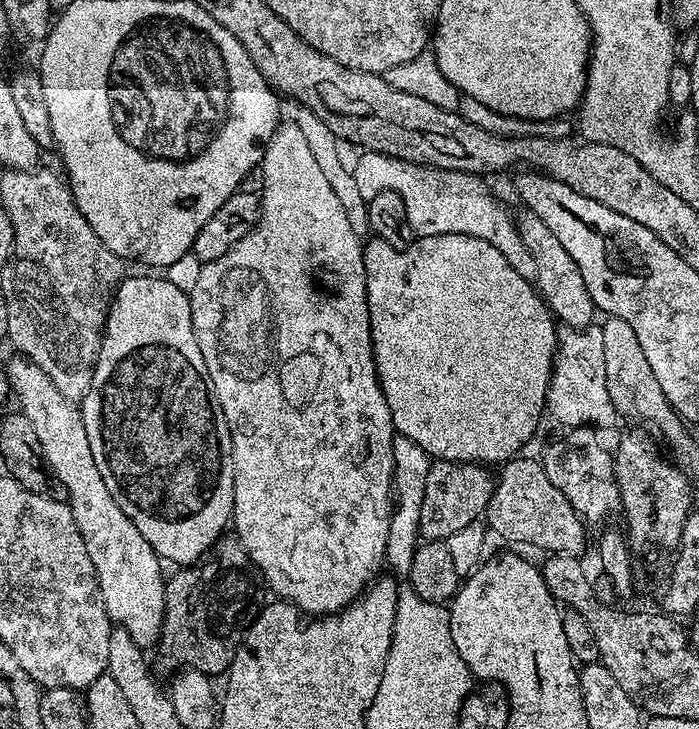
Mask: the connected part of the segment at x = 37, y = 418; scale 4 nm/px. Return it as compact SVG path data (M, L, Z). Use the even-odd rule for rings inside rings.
M19 354L13 357L6 365L8 387L14 400L16 396L20 403L17 404L19 411L30 418L34 434L38 434L38 446L48 471L66 486L66 502L72 507L82 542L86 542L86 554L90 554L90 562L96 567L106 614L113 625L125 628L136 644L155 645L160 638L164 617L166 572L160 569L162 561L150 542L138 534L138 526L122 514L122 506L114 502L110 490L106 490L106 482L102 482L98 466L94 466L94 454L90 454L90 438L86 438L86 426L79 407L65 398L38 366Z

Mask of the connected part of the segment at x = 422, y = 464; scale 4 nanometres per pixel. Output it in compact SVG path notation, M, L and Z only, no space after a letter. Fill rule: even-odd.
M399 434L394 438L394 474L392 486L394 489L394 503L392 517L390 517L390 534L384 555L387 567L393 568L400 574L406 574L412 565L416 549L422 543L420 534L420 519L422 518L422 494L426 494L426 474L430 474L432 460L418 446L418 442L410 442L410 438Z

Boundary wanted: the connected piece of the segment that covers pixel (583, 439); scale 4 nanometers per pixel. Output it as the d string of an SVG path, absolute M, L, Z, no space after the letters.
M591 427L569 428L563 434L565 436L554 441L542 455L546 478L566 494L566 502L574 506L585 525L600 524L611 512L620 512L620 487L612 465L613 453L600 445Z

